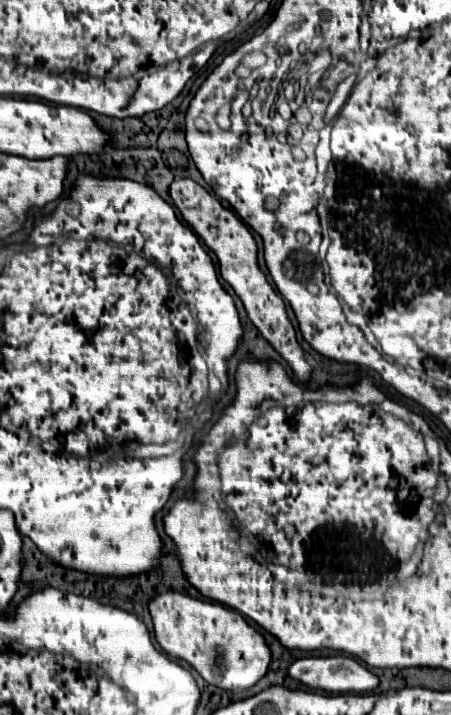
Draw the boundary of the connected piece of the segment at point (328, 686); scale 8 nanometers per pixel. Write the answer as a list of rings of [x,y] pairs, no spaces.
[[[350,656],[300,658],[288,668],[288,674],[310,688],[320,688],[334,694],[372,692],[380,684],[376,674]]]

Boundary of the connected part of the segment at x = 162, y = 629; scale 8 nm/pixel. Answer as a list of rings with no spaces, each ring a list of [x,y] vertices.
[[[166,592],[150,602],[158,644],[174,658],[188,662],[208,684],[222,690],[248,690],[266,672],[272,652],[264,636],[242,614],[220,604],[202,602],[178,592]]]

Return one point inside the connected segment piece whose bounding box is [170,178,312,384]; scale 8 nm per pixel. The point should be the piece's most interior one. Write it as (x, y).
(223, 232)

